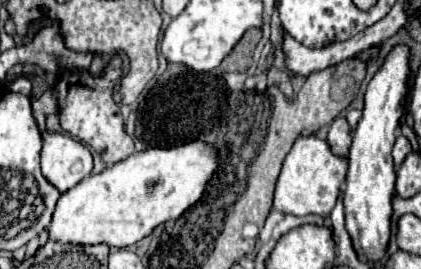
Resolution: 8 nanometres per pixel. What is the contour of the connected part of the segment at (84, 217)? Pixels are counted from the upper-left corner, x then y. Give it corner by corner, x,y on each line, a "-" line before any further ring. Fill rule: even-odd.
192,140
172,148
146,148
134,152
128,158
114,164
112,168
108,166
100,174
88,176
72,190
64,192
56,204
52,222
48,226
50,236
52,240
72,244
108,244
116,248
128,248
140,242
142,238
150,236
156,226
168,220
178,220
190,206
194,206
204,196
212,176
218,172
218,160
218,150
204,140

